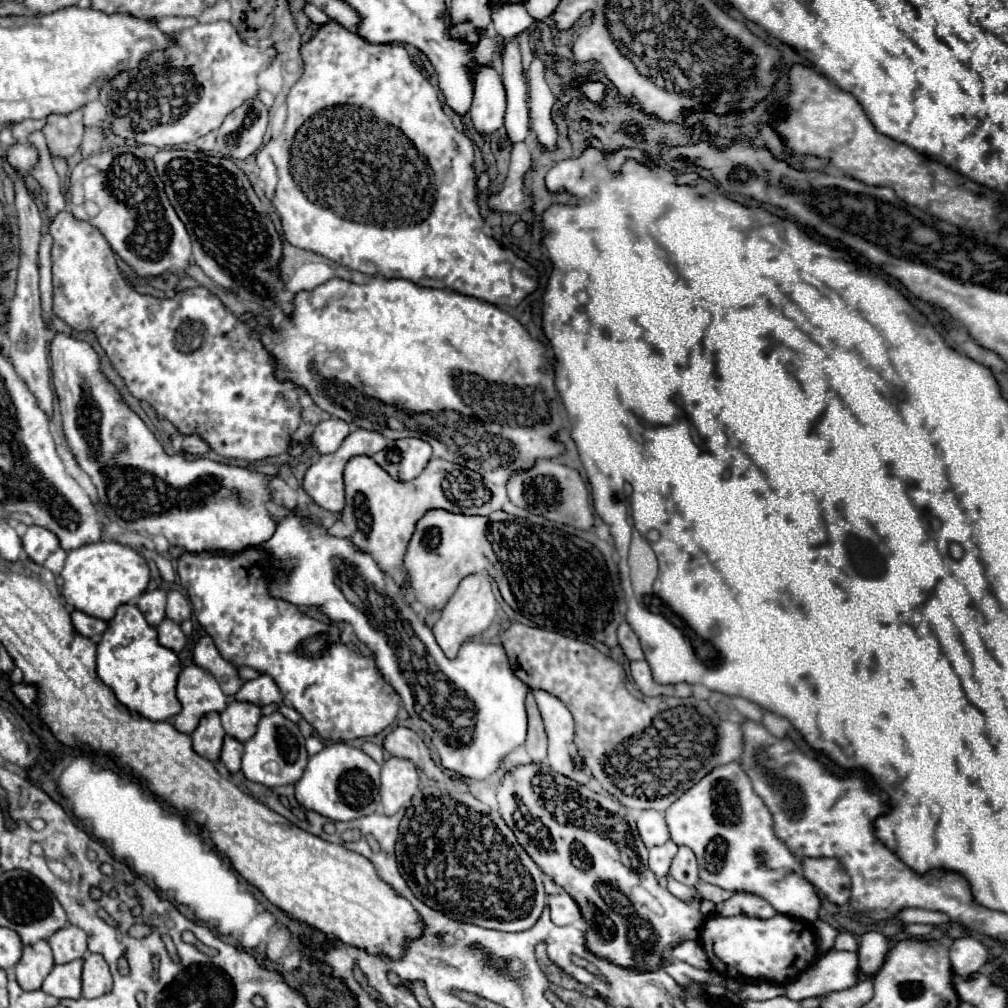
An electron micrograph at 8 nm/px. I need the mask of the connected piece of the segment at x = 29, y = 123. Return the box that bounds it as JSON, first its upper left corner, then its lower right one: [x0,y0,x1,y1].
[12,120,44,142]

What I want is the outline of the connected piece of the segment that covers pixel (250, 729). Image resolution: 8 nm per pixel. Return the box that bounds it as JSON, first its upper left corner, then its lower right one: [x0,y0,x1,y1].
[220,700,262,742]

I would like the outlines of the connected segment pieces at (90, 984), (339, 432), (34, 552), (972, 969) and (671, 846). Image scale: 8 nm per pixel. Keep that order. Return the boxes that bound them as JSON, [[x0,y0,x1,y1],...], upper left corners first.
[[82,954,112,998],[312,418,350,454],[22,526,60,564],[950,938,988,978],[650,840,678,878]]

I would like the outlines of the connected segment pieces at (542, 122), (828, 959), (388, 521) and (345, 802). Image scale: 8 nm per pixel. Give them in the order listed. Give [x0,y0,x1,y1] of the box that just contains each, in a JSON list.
[[526,50,558,152],[782,949,857,1002],[330,456,492,584],[296,742,380,820]]

